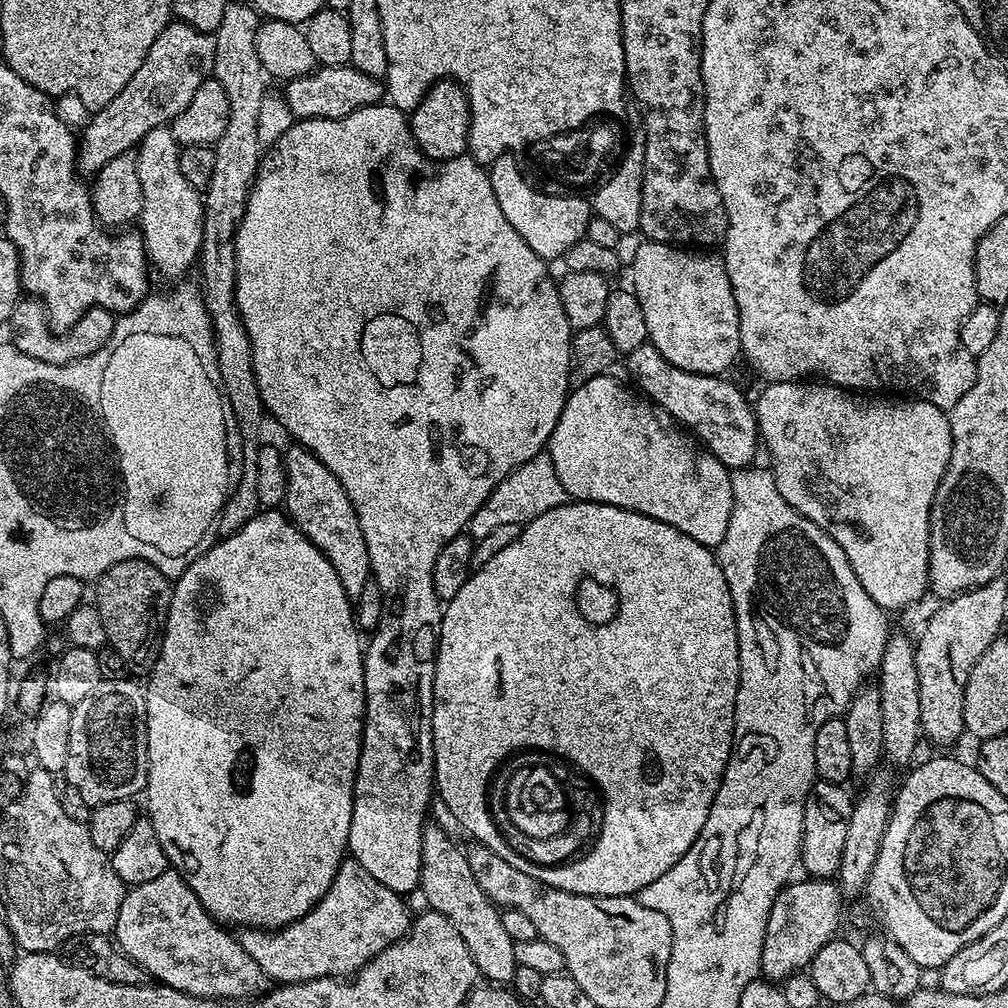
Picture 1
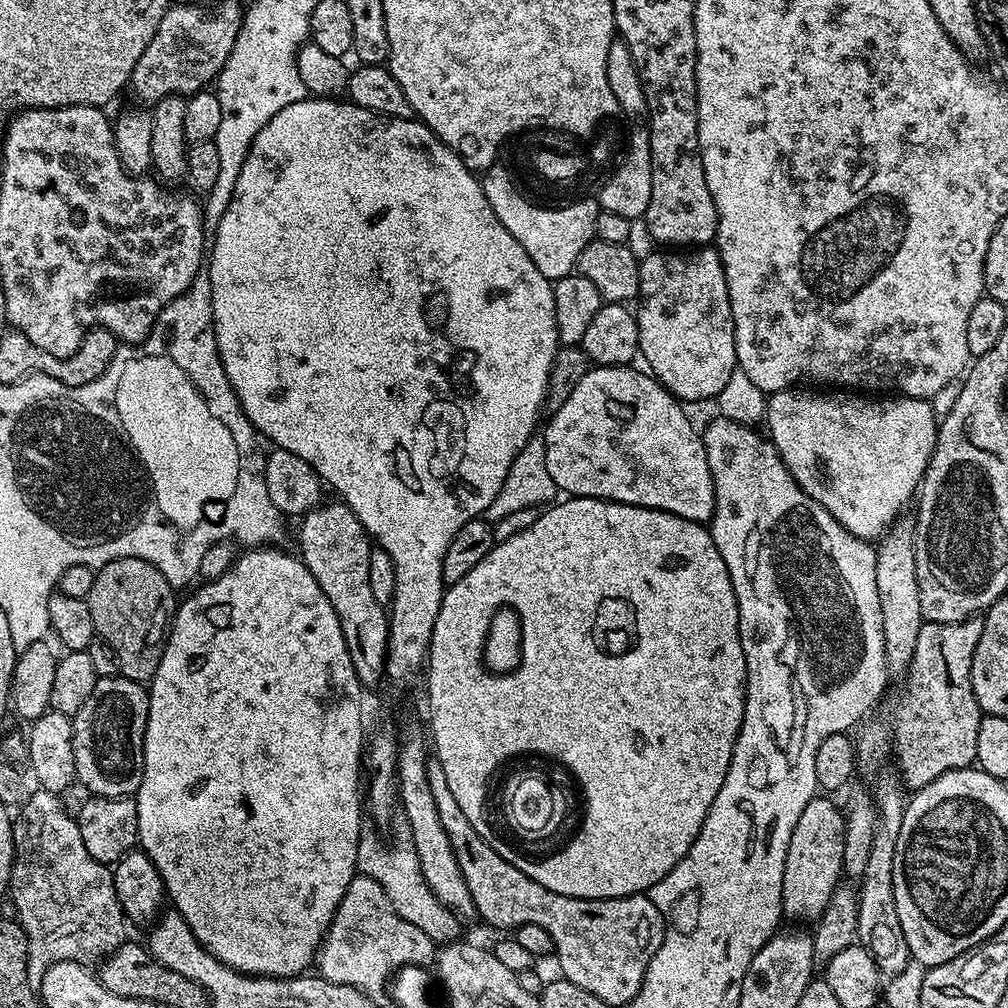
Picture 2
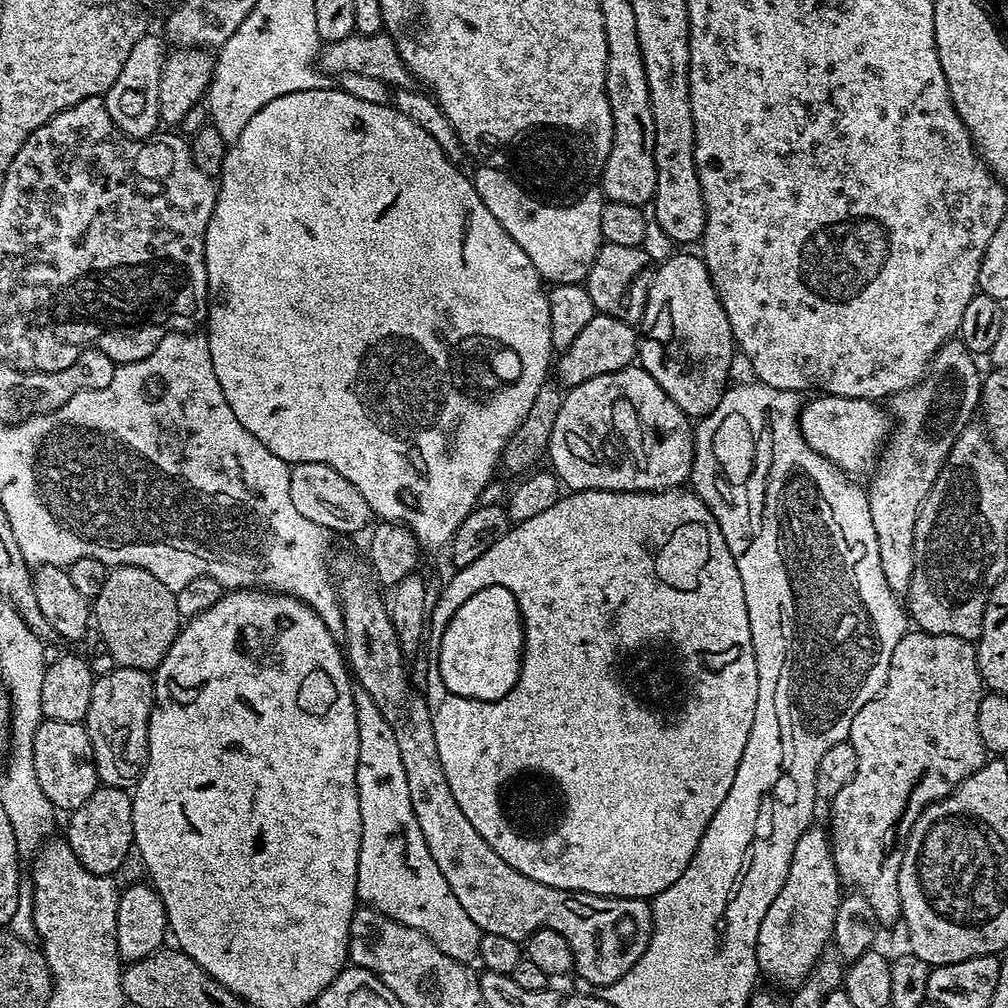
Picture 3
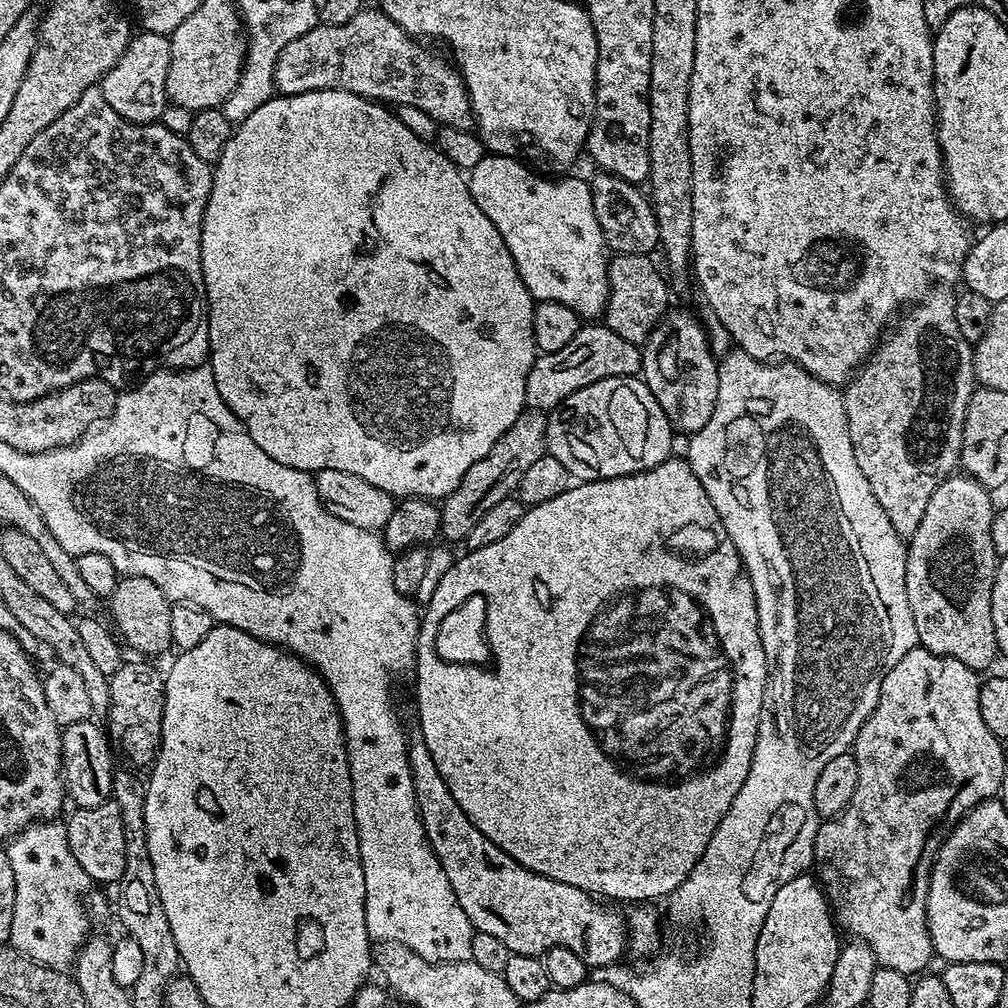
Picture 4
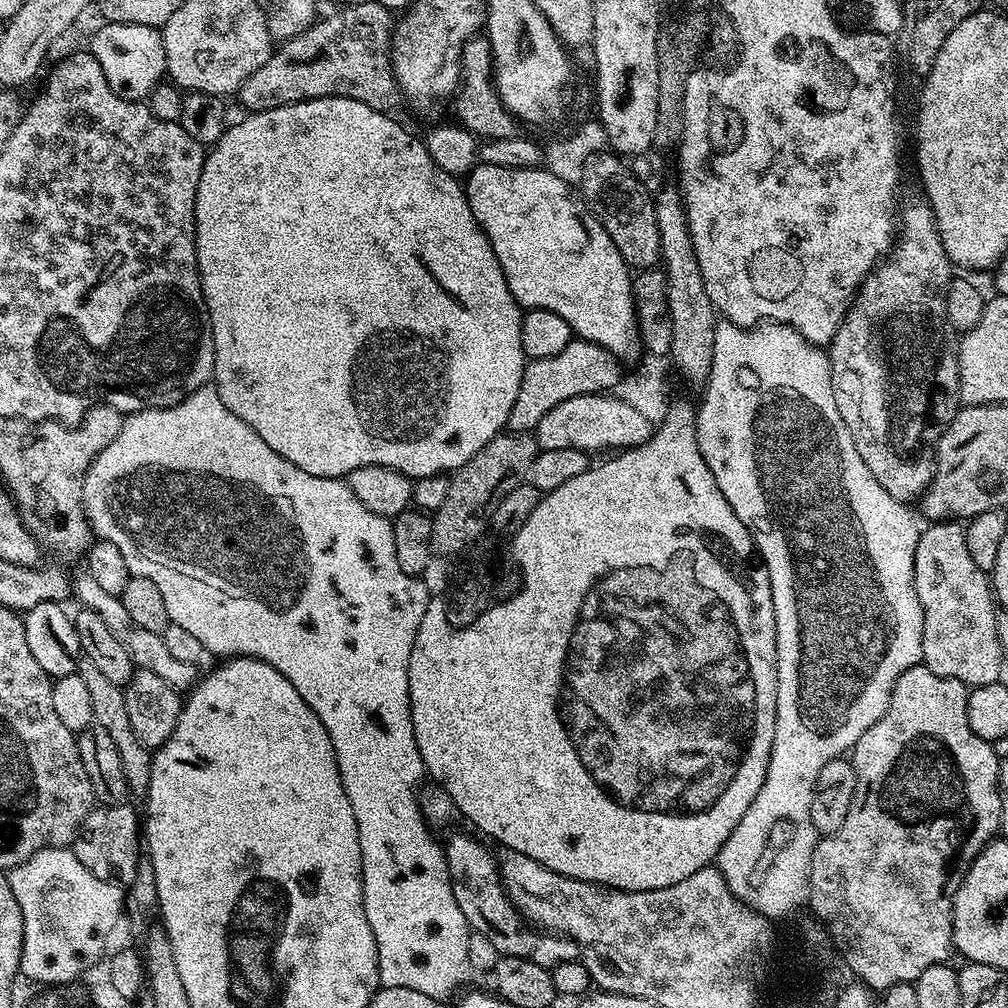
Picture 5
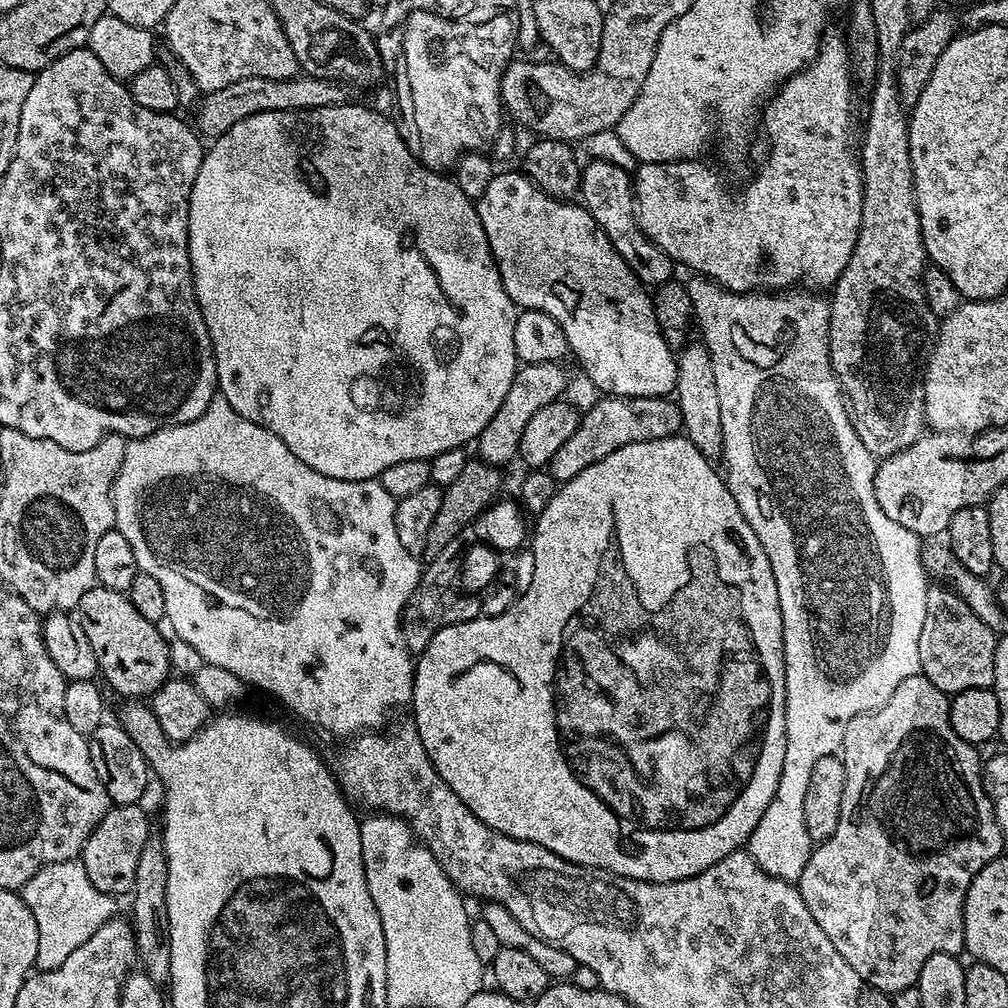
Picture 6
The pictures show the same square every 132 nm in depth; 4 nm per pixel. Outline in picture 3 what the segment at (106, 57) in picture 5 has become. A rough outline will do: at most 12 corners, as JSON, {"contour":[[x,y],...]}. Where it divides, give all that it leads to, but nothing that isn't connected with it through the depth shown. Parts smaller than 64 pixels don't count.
{"contour":[[153,34],[103,95],[110,118],[134,140],[161,127],[158,82],[166,44]]}

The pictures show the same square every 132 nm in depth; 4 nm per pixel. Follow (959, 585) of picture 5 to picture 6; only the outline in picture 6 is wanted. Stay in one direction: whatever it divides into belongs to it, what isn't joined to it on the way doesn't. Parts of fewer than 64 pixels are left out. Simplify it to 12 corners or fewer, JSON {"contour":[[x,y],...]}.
{"contour":[[947,586],[918,637],[938,690],[991,688],[997,633]]}

